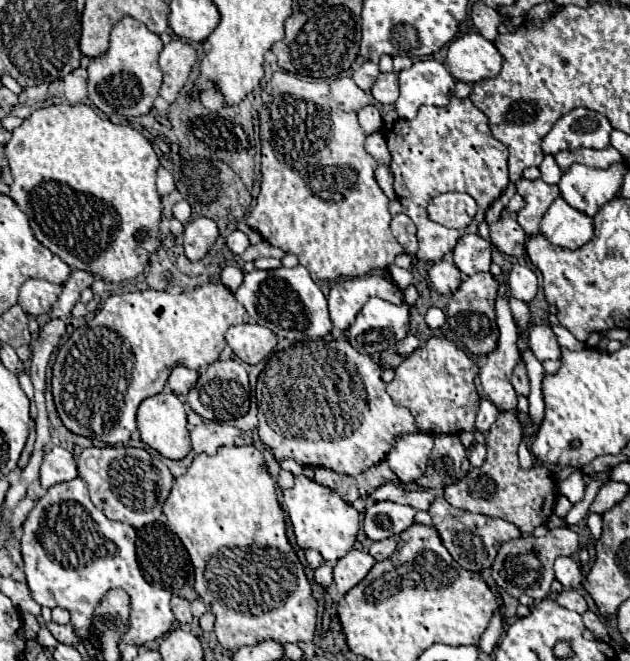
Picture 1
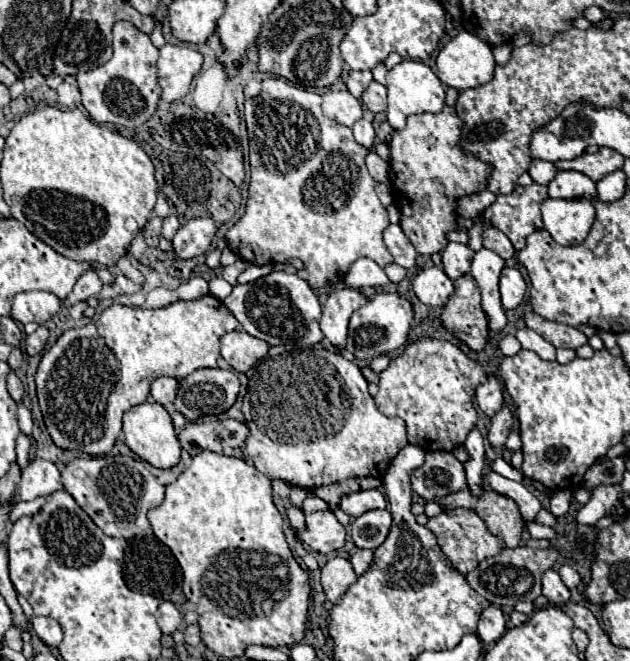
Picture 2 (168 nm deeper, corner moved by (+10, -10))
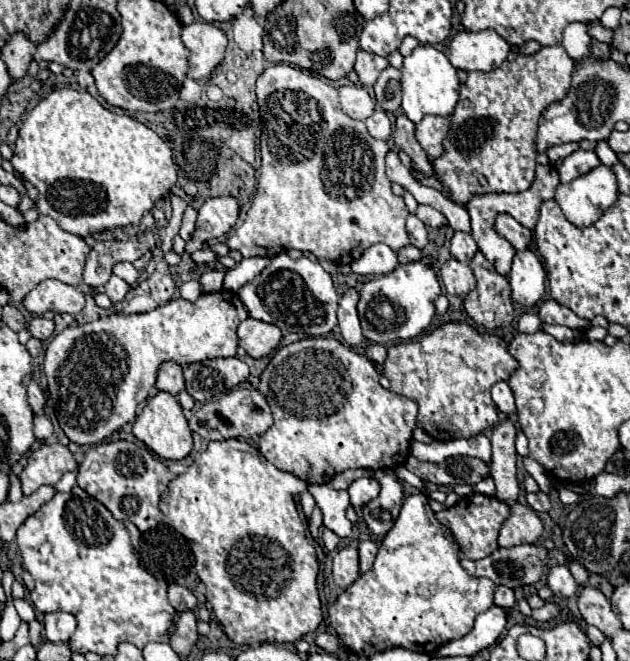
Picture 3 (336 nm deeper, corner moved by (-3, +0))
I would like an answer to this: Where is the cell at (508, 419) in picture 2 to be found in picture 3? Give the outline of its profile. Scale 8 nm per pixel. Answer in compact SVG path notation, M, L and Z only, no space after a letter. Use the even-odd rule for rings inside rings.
M510 420L500 422L490 436L490 444L492 444L490 474L496 482L496 498L506 502L508 506L516 504L520 496L520 486L516 480L514 438L516 438L516 428Z

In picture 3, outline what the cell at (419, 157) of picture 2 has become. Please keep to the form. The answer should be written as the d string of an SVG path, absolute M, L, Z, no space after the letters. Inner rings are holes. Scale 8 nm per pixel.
M424 116L416 124L416 138L422 144L422 148L428 152L430 158L436 158L442 154L442 140L450 128L450 116Z

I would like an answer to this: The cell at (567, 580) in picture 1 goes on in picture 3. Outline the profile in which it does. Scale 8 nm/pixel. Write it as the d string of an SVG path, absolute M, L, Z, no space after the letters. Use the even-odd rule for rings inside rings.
M552 566L548 572L548 588L556 598L570 598L578 592L578 584L572 578L568 566Z

